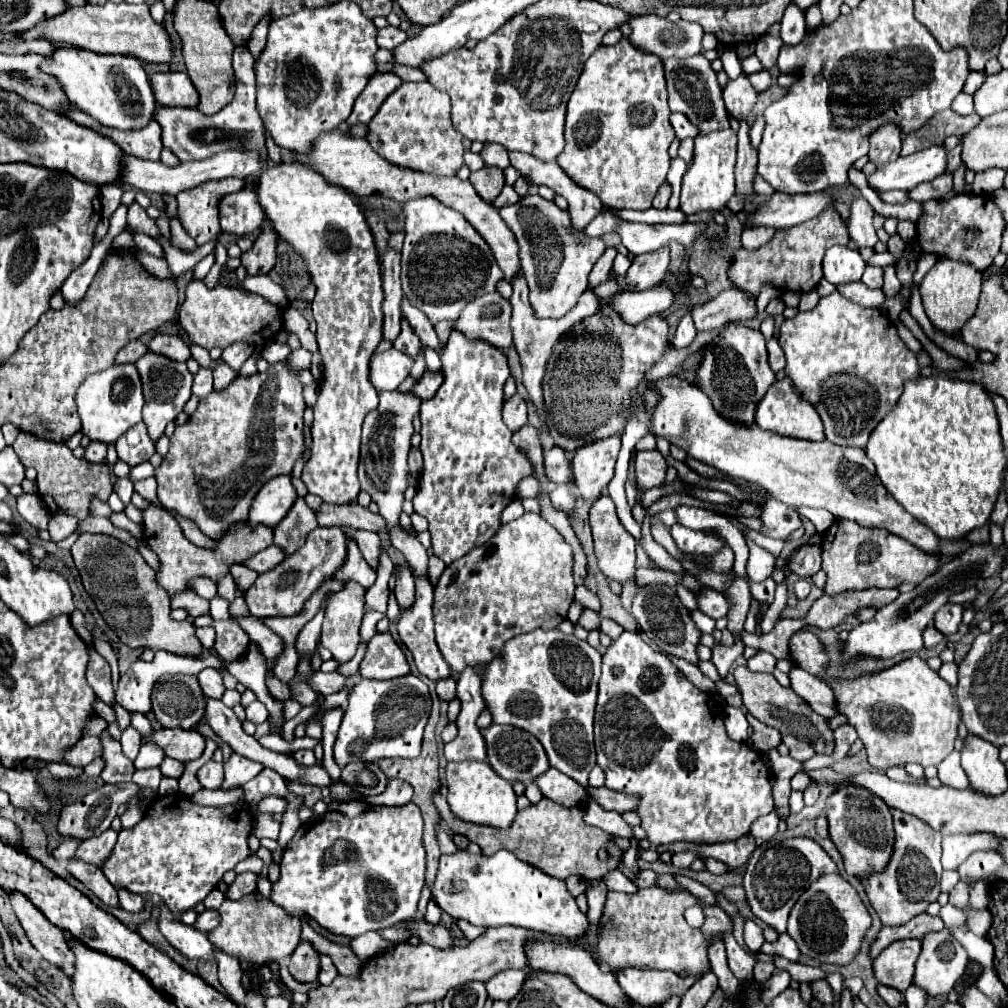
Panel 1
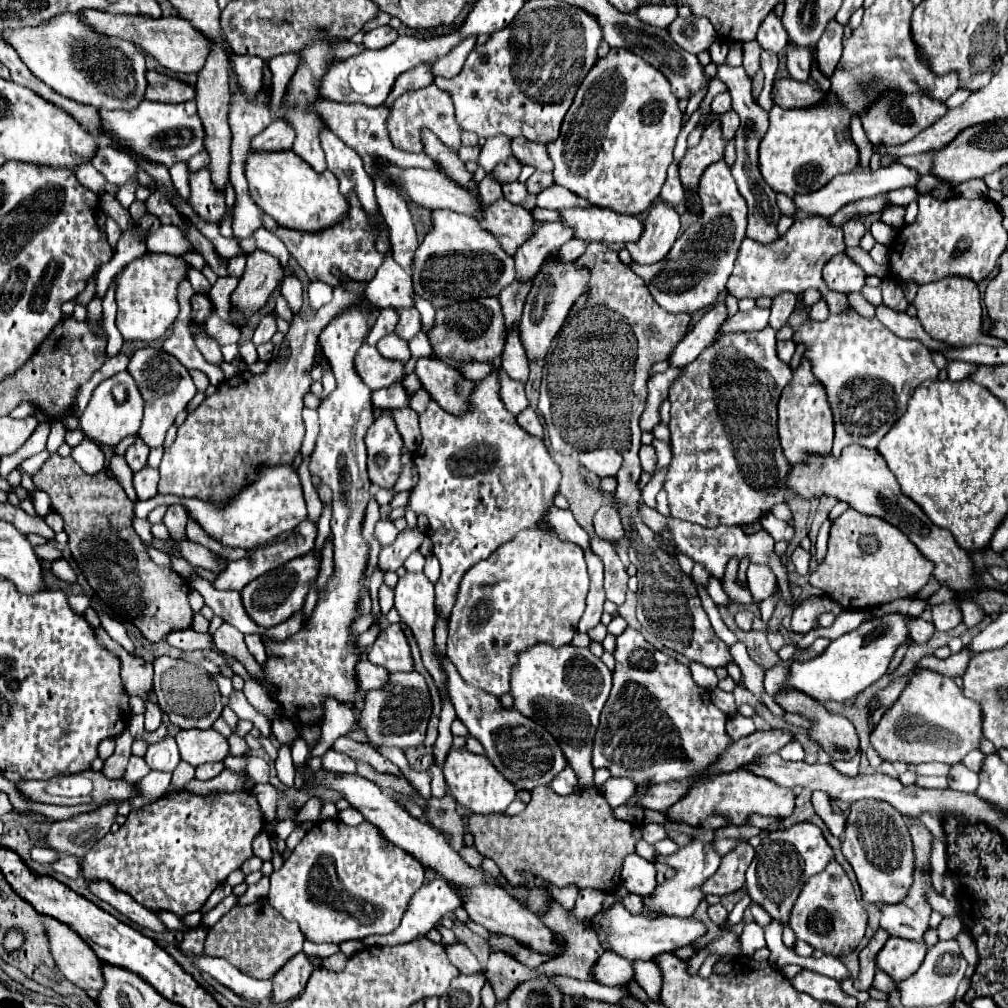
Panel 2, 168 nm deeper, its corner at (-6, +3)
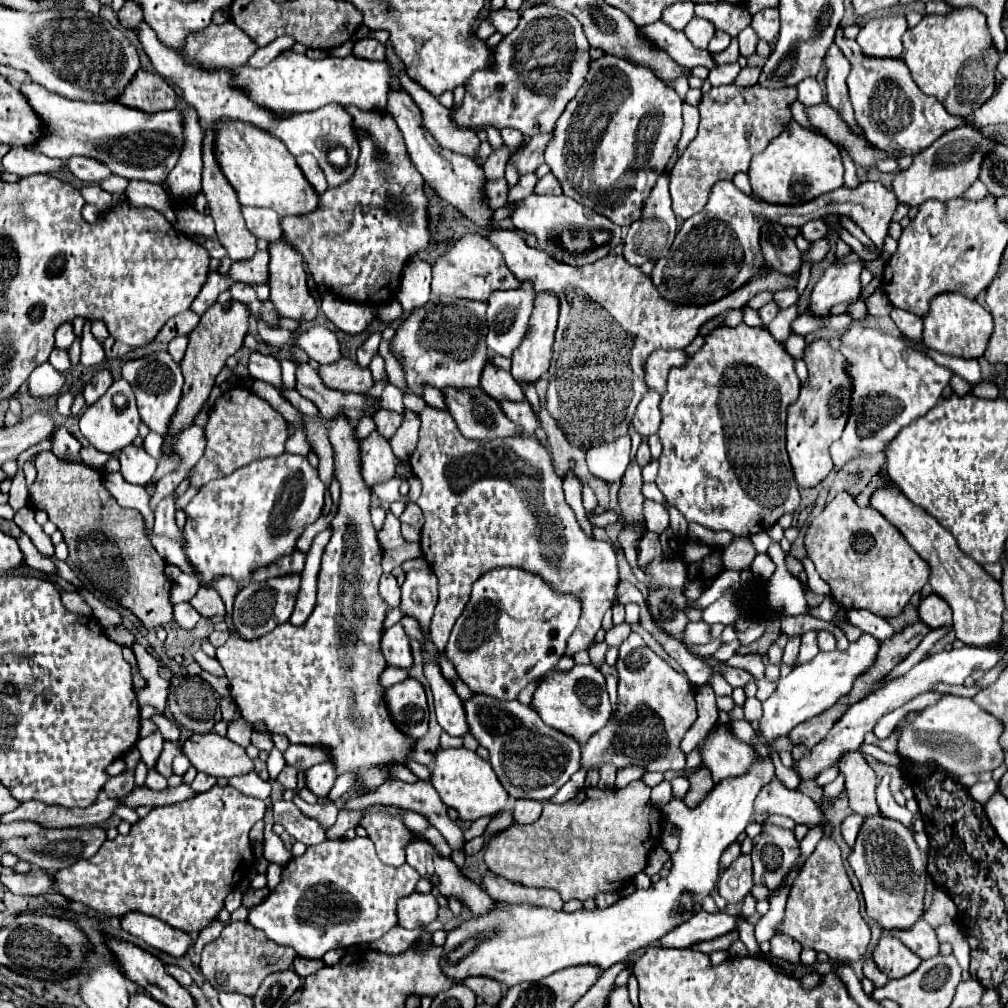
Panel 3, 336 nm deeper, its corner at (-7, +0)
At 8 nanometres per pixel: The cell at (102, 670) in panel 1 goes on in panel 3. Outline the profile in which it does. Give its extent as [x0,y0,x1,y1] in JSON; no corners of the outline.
[152,716,182,750]

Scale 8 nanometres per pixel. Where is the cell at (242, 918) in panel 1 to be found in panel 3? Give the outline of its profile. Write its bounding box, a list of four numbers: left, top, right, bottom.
[200,922,296,996]

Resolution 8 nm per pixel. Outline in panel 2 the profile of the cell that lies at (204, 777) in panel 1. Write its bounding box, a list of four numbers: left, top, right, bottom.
[195,761,225,781]

